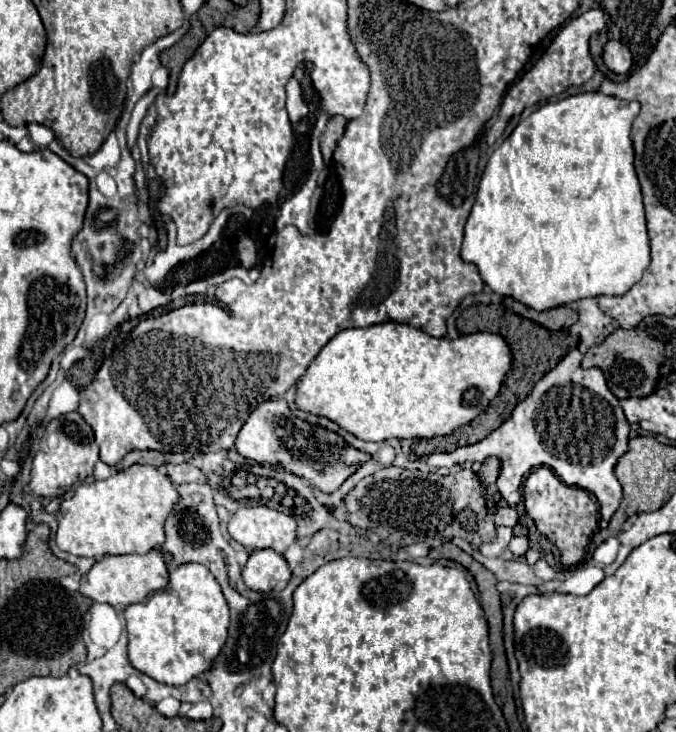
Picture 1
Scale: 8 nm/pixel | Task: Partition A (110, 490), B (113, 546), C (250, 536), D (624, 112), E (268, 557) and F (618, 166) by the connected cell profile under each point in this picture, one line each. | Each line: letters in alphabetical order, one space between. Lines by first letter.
A B
C
D F
E

